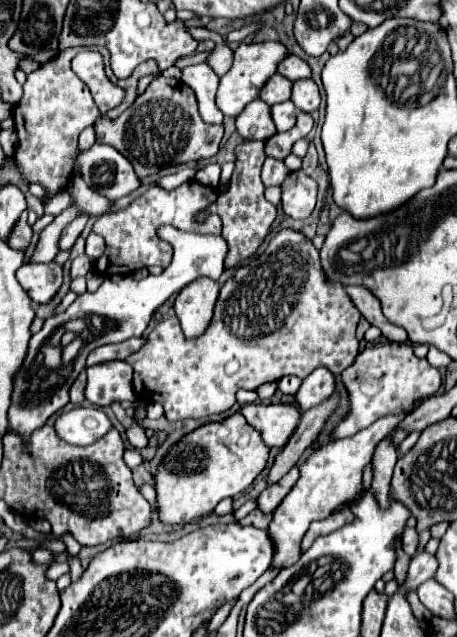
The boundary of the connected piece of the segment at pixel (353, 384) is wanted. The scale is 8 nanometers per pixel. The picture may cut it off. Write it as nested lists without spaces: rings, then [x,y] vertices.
[[[385,343],[367,347],[363,353],[357,355],[355,363],[341,373],[341,377],[349,391],[351,413],[343,423],[335,427],[333,439],[351,437],[387,413],[411,409],[417,399],[431,397],[441,387],[441,373],[431,367],[427,359],[415,357],[409,343]]]

